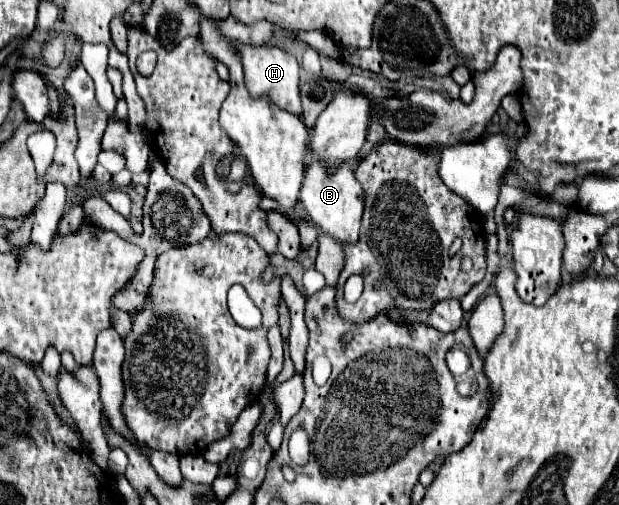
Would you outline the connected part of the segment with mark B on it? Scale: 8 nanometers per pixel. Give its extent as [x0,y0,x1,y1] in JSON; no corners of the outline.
[300,161,364,243]

